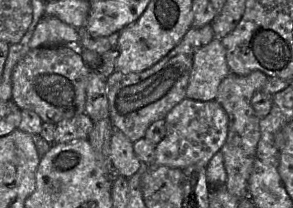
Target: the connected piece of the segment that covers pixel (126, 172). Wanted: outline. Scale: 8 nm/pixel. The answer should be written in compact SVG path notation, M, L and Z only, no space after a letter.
M114 128L110 139L110 158L116 175L130 178L145 165L135 156L133 143Z

